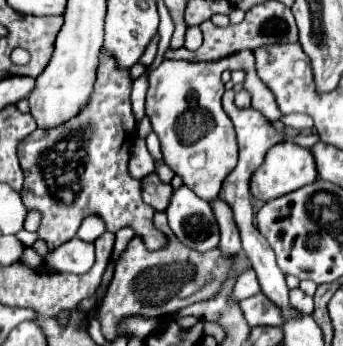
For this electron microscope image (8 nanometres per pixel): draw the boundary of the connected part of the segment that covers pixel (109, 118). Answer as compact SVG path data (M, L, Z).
M102 47L94 91L84 105L84 111L60 127L38 127L18 145L18 157L26 177L22 201L28 209L42 211L38 239L44 239L50 249L72 239L82 219L88 215L102 217L106 231L110 233L132 227L152 251L168 245L168 237L162 231L156 231L152 223L154 209L140 197L140 181L128 175L128 159L136 141L136 119L130 93L130 69L122 69Z

